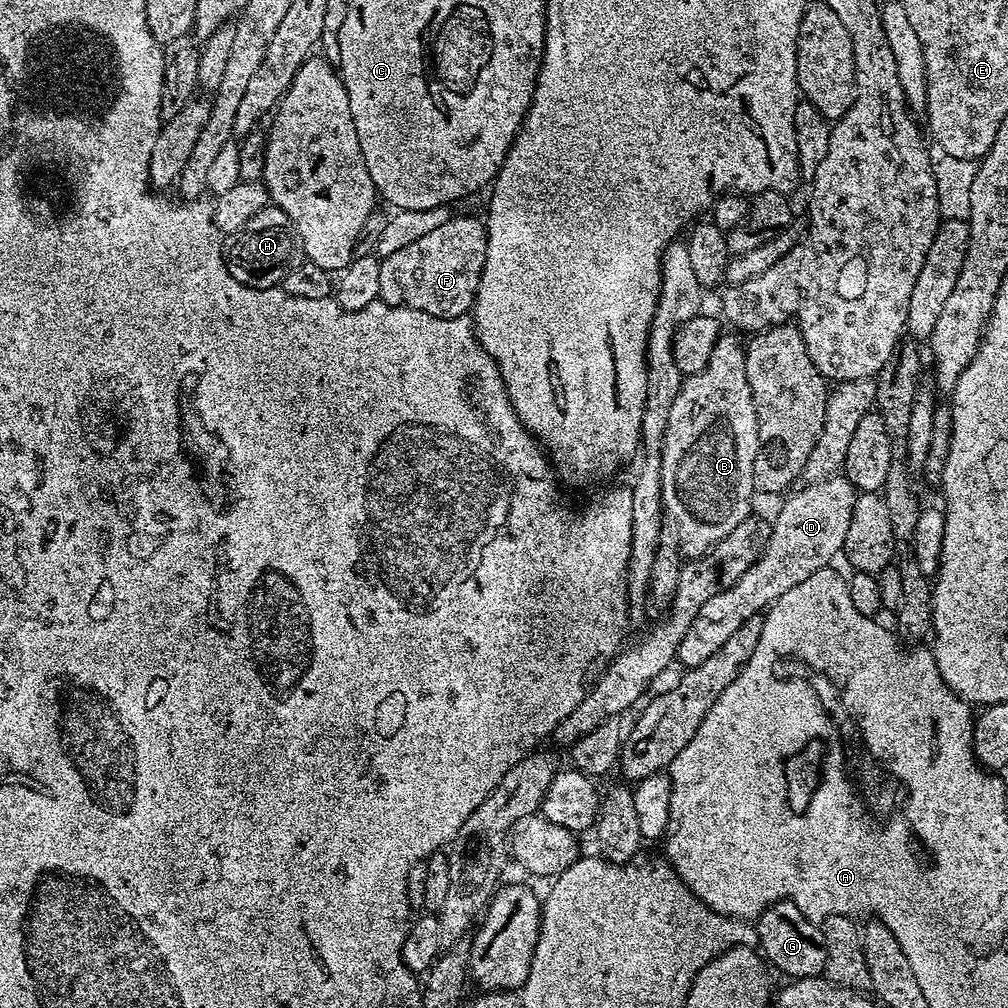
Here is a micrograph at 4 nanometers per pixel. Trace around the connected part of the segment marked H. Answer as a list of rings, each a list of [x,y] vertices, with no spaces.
[[[269,206],[258,210],[246,226],[242,226],[227,241],[224,259],[230,274],[251,288],[274,288],[283,281],[285,274],[301,259],[300,235],[294,222],[282,209]]]

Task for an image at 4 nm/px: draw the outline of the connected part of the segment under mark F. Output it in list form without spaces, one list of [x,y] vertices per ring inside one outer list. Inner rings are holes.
[[[452,214],[442,226],[435,227],[430,234],[415,239],[414,242],[400,250],[383,257],[380,262],[378,286],[380,300],[394,308],[413,308],[422,310],[431,316],[458,318],[468,316],[472,303],[478,294],[478,282],[482,278],[482,266],[486,262],[486,230],[484,220],[476,216],[458,216]]]

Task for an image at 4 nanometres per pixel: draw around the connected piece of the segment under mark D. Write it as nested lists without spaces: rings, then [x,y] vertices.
[[[843,474],[827,476],[824,480],[813,480],[803,486],[805,488],[798,489],[781,506],[780,513],[772,524],[772,533],[765,544],[763,541],[755,562],[734,582],[734,586],[714,594],[714,598],[710,598],[710,602],[706,602],[706,606],[698,610],[694,622],[690,622],[690,630],[686,630],[680,643],[679,663],[695,666],[710,658],[710,654],[714,654],[714,650],[718,650],[718,646],[722,646],[722,642],[726,642],[726,638],[730,638],[730,634],[734,634],[734,630],[738,630],[738,626],[746,622],[746,618],[763,613],[767,604],[775,605],[782,598],[782,594],[786,594],[786,590],[794,590],[798,582],[806,582],[810,574],[829,567],[833,563],[832,559],[843,553],[846,530],[850,530],[850,514],[854,510],[854,502],[858,495],[855,486]]]

